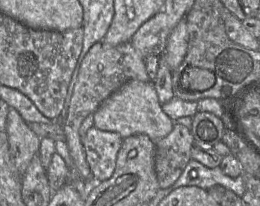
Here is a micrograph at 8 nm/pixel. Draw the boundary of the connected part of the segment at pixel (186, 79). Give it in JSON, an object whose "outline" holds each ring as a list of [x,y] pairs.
{"outline":[[[188,66],[183,70],[179,78],[179,86],[173,88],[173,91],[175,96],[184,101],[197,102],[202,99],[201,92],[210,89],[215,84],[215,81],[213,72]]]}

